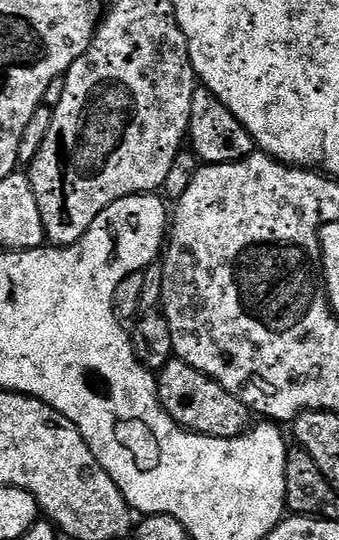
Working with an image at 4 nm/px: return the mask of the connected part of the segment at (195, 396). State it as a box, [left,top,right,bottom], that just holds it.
[156,357,253,439]

